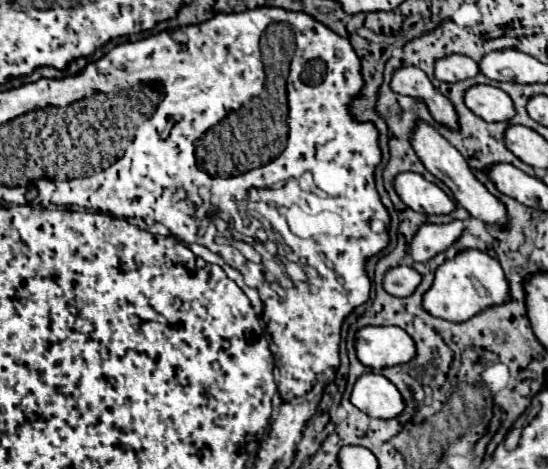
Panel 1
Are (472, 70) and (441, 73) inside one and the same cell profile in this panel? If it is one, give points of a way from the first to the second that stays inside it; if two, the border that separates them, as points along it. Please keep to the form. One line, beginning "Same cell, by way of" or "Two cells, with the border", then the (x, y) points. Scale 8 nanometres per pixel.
Same cell, by way of (441, 70)

